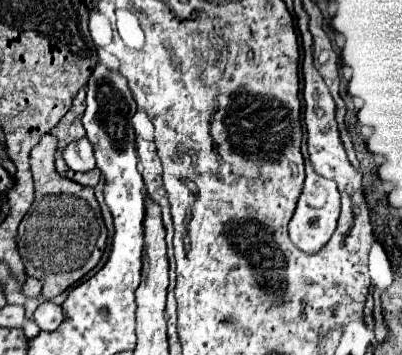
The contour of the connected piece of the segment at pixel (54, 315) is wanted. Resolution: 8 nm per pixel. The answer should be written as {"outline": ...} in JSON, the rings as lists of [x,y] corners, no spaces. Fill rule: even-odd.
{"outline":[[[45,302],[41,304],[37,310],[35,310],[35,322],[39,324],[41,330],[45,332],[53,332],[55,326],[59,326],[63,322],[63,312],[61,312],[61,306],[57,304],[51,304],[51,302]]]}

